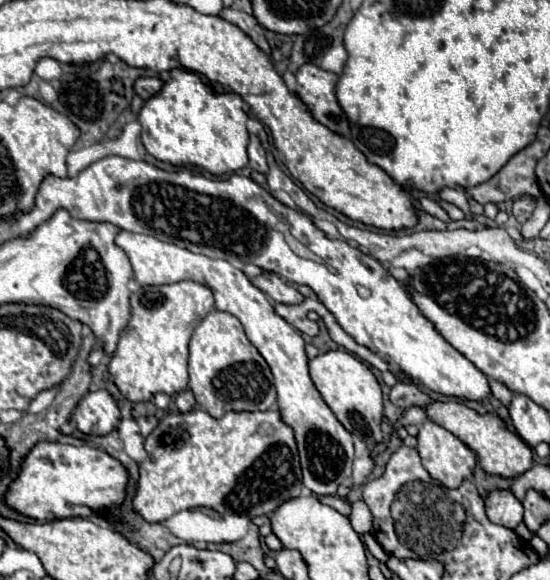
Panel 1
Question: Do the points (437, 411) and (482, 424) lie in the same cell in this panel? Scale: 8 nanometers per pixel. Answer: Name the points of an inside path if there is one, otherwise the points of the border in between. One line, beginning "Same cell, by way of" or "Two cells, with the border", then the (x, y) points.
Same cell, by way of (460, 419)

